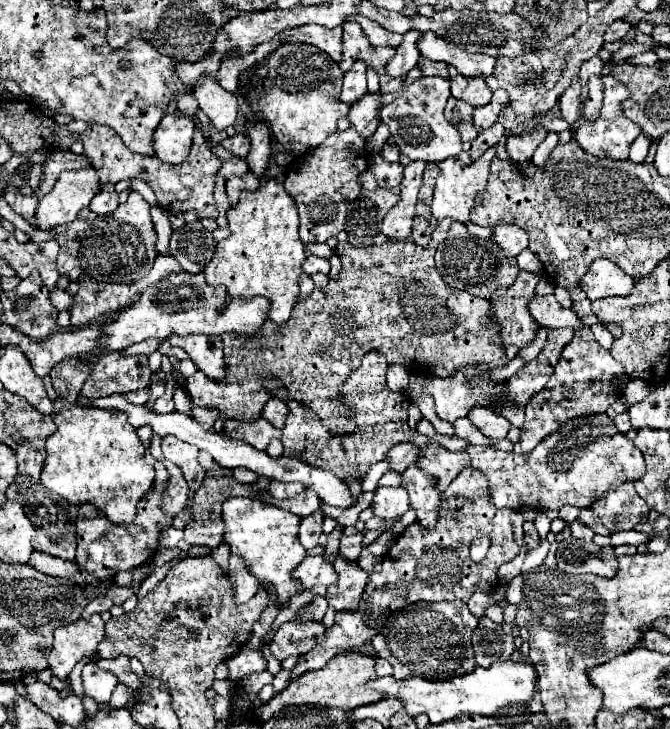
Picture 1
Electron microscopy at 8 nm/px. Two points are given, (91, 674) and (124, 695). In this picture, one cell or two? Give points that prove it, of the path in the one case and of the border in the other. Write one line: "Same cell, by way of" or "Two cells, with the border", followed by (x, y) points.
Two cells, with the border (107, 703), (110, 701), (114, 688), (119, 683)

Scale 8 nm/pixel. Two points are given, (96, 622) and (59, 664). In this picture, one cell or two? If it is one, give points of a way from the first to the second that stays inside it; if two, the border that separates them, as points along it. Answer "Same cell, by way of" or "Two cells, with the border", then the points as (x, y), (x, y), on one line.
Same cell, by way of (98, 629), (62, 667)

